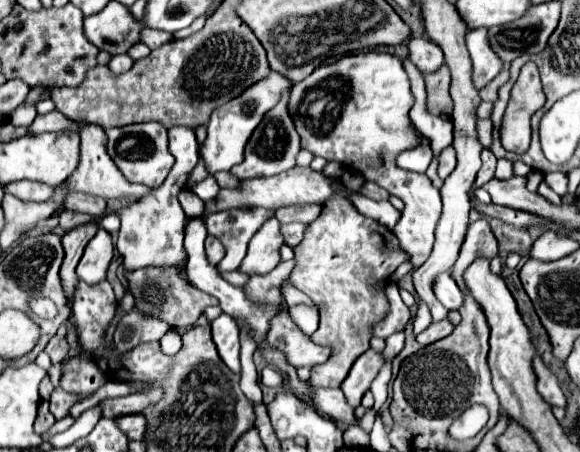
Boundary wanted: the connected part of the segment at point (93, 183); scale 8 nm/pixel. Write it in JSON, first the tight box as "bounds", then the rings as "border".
{"bounds":[66,124,150,200],"border":[[[80,124],[80,164],[74,170],[74,174],[66,180],[70,192],[82,190],[94,196],[102,196],[104,200],[108,198],[120,198],[120,196],[146,196],[150,194],[150,188],[140,186],[140,184],[132,184],[128,182],[116,168],[116,164],[110,160],[108,152],[106,152],[106,136],[104,136],[104,128],[98,124]]]}

